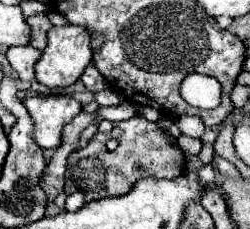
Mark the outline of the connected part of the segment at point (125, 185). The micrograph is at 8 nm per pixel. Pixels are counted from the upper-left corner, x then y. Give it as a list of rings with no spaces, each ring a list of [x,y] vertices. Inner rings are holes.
[[[131,117],[127,121],[113,123],[111,133],[95,133],[93,139],[79,151],[73,151],[67,159],[67,173],[65,173],[65,193],[71,195],[81,191],[85,201],[97,201],[103,197],[125,195],[131,187],[143,177],[155,179],[171,179],[179,177],[185,171],[185,155],[177,147],[177,141],[167,137],[155,123],[143,117]],[[117,139],[119,147],[115,151],[107,151],[105,141]]]

